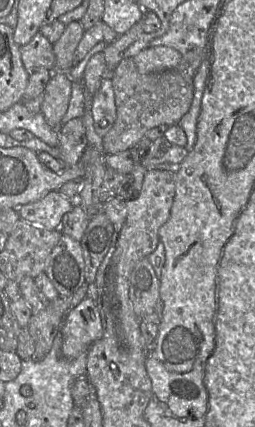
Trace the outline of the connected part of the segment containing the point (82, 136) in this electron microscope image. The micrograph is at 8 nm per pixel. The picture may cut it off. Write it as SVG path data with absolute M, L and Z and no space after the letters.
M75 118L58 129L59 153L65 166L77 164L88 147L86 130L82 118Z

